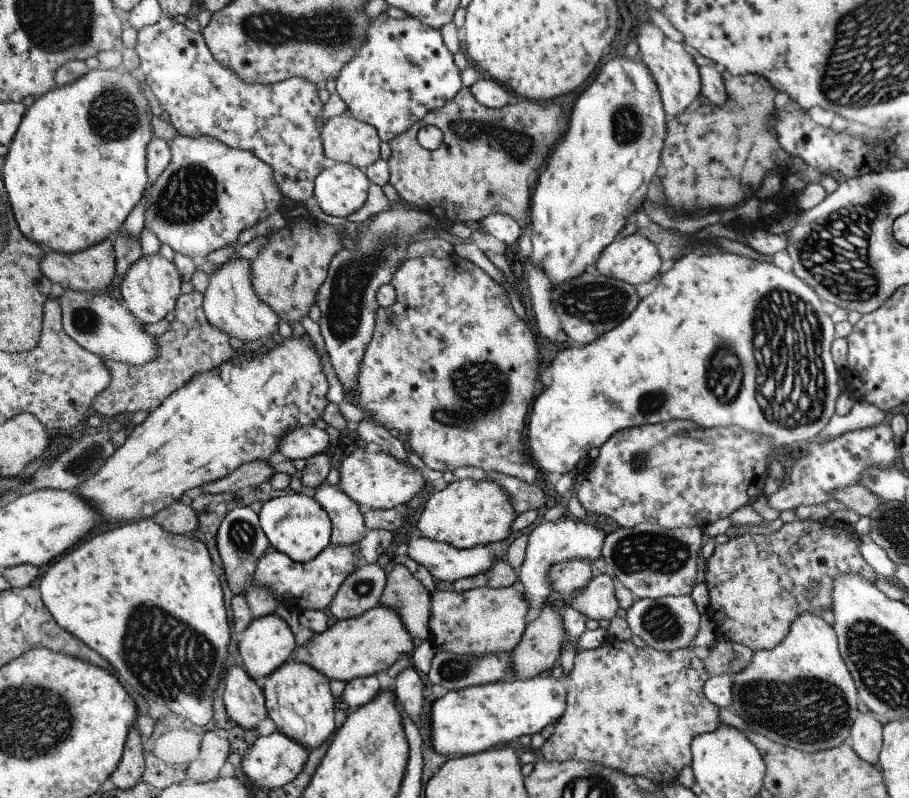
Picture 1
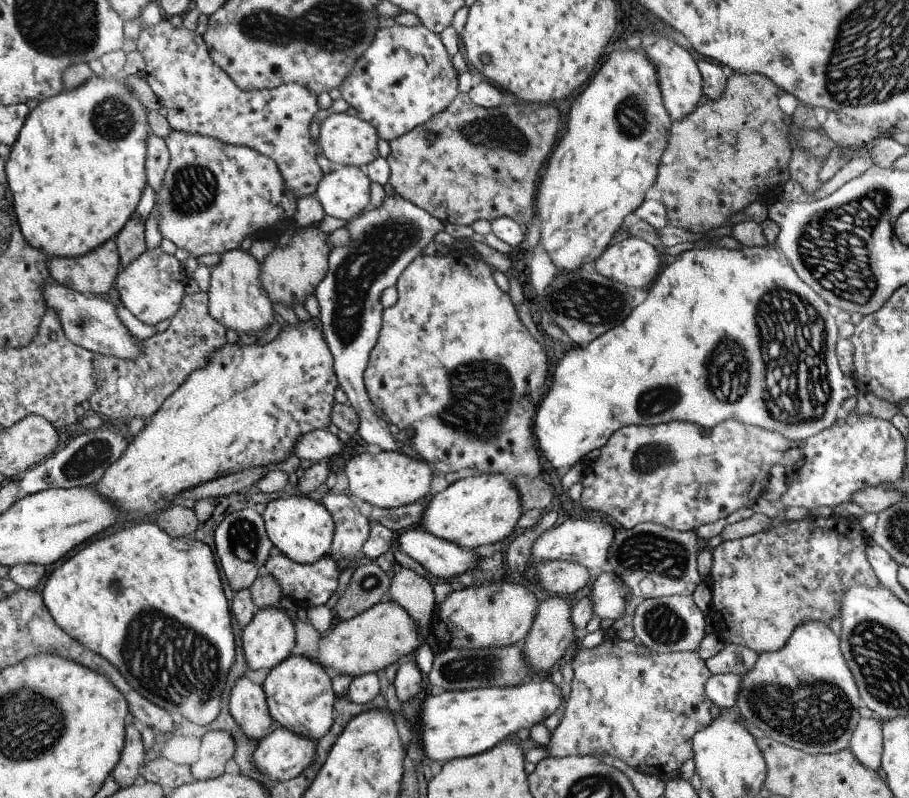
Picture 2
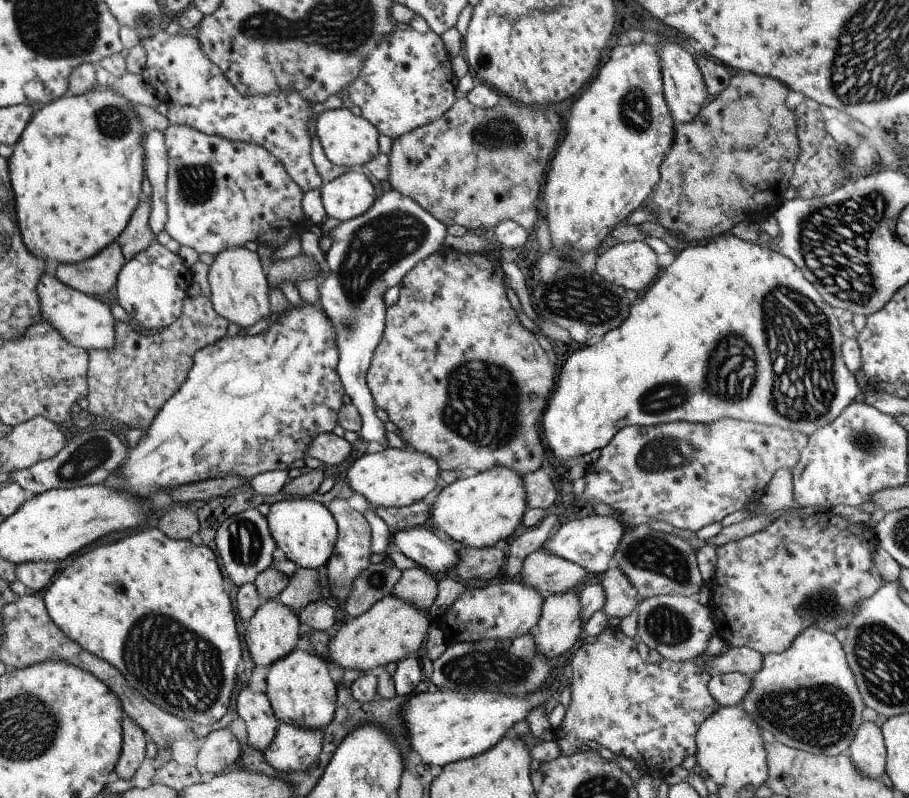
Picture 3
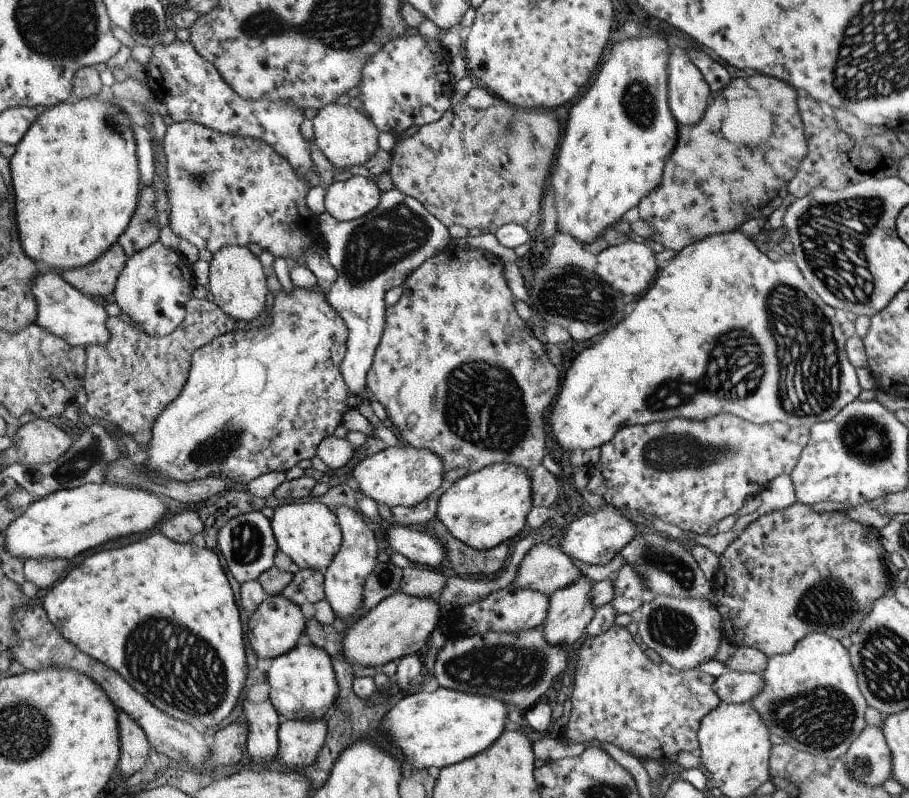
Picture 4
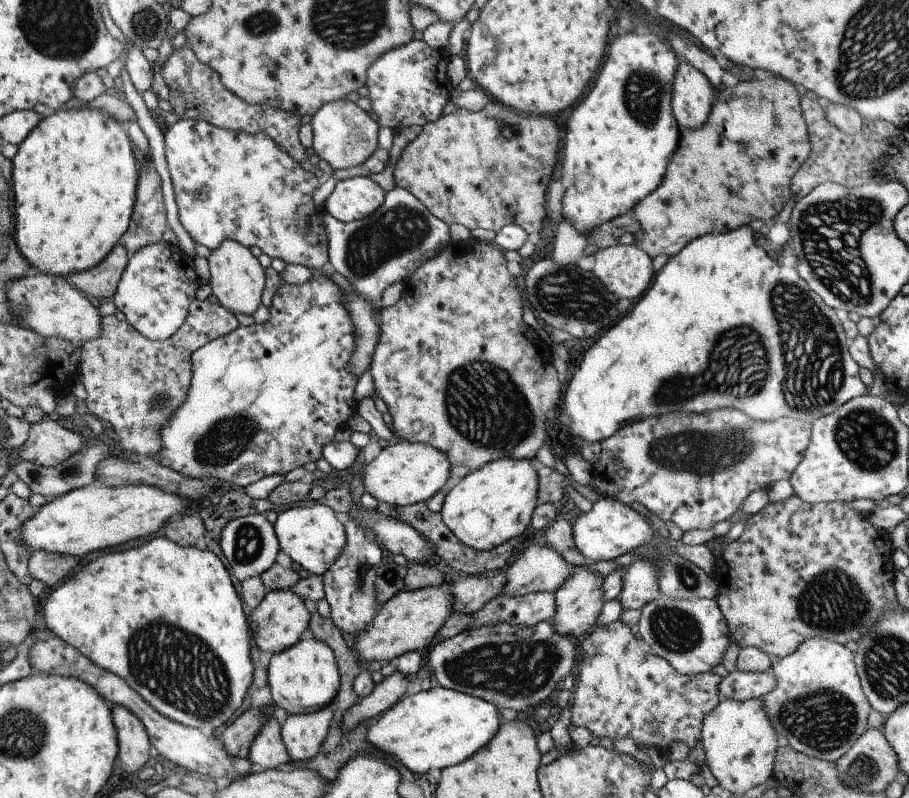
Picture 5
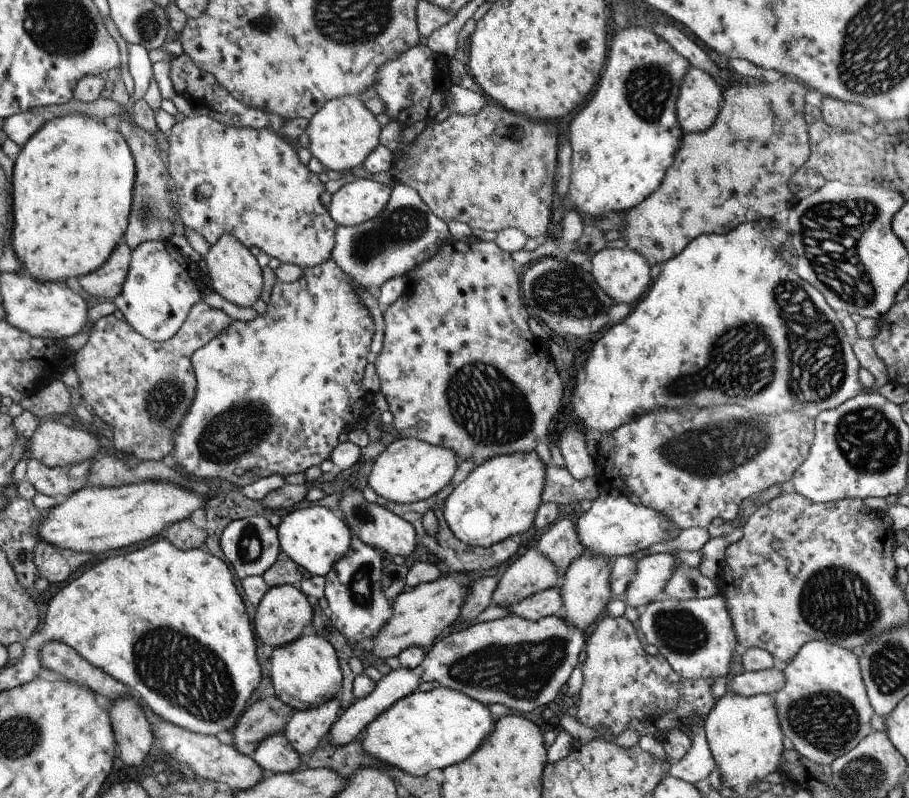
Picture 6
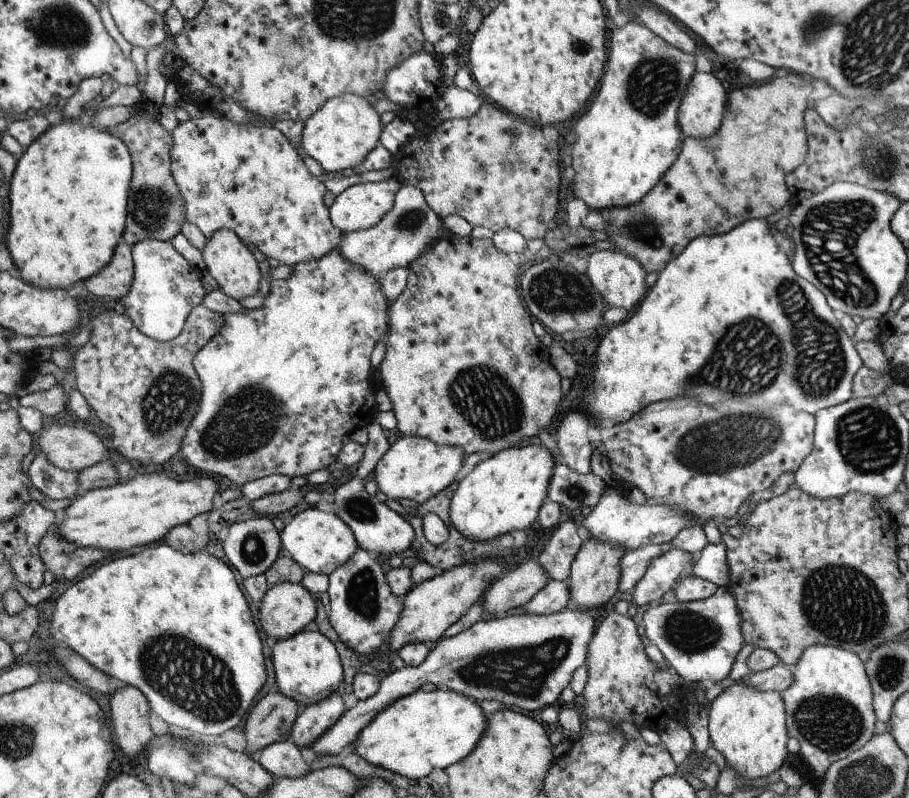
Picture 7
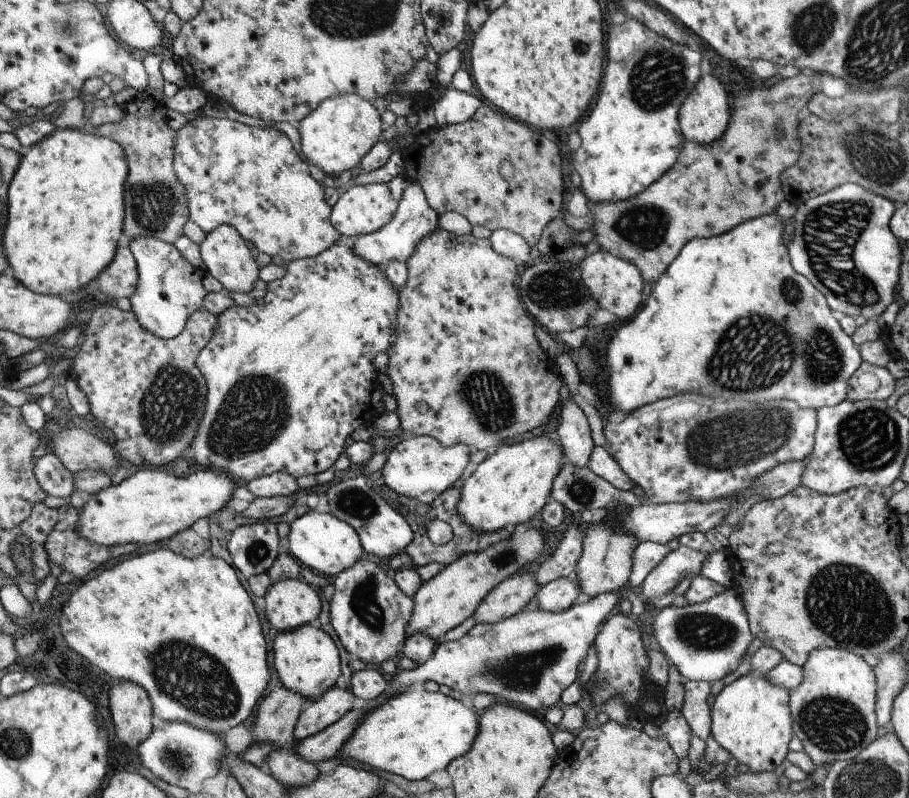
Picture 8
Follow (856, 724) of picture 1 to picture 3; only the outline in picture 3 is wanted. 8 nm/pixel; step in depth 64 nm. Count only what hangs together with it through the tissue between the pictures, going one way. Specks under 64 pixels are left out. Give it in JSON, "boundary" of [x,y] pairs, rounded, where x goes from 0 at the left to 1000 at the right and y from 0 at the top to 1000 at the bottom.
{"boundary":[[[950,904],[931,945],[949,974],[969,977],[975,969],[976,940],[967,906]]]}

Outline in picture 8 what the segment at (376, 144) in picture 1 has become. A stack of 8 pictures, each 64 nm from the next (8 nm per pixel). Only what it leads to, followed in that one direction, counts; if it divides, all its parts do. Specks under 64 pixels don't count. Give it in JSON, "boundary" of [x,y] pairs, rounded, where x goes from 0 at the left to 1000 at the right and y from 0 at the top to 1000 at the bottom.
{"boundary":[[[395,118],[361,122],[326,157],[333,195],[359,219],[382,222],[383,216],[396,206],[402,193],[419,173],[421,164],[418,144],[409,128]]]}

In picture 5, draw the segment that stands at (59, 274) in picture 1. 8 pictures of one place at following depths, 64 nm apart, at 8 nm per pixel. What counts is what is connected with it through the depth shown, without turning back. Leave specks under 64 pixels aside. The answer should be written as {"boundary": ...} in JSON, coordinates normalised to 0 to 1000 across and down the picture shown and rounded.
{"boundary":[[[131,305],[125,308],[124,313],[121,313],[110,332],[80,342],[76,347],[87,363],[90,363],[91,368],[97,368],[99,373],[125,372],[133,355],[134,343],[142,332],[142,323],[139,310]]]}

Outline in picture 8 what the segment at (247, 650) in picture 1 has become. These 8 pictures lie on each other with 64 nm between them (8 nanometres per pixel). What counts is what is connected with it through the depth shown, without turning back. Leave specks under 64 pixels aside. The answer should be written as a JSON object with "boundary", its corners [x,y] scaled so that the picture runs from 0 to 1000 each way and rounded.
{"boundary":[[[332,722],[297,733],[290,747],[292,768],[306,791],[318,791],[350,774],[355,757],[350,742]]]}

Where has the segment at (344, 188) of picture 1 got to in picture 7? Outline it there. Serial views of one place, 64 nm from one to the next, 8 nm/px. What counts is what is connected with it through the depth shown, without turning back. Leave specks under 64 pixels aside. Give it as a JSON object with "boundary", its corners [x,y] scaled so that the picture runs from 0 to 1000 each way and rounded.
{"boundary":[[[436,219],[424,227],[405,228],[383,234],[364,256],[363,273],[366,273],[366,282],[376,288],[377,292],[387,292],[406,287],[416,281],[432,259],[435,246],[442,233],[442,228]]]}

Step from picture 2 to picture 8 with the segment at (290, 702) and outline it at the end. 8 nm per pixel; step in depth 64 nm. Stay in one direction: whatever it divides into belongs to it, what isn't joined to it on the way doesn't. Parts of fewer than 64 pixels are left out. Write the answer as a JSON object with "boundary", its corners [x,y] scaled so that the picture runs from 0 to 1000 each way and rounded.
{"boundary":[[[341,782],[318,791],[306,791],[301,808],[301,835],[317,865],[330,868],[340,880],[353,873],[370,857],[374,845],[374,822],[365,798]]]}

